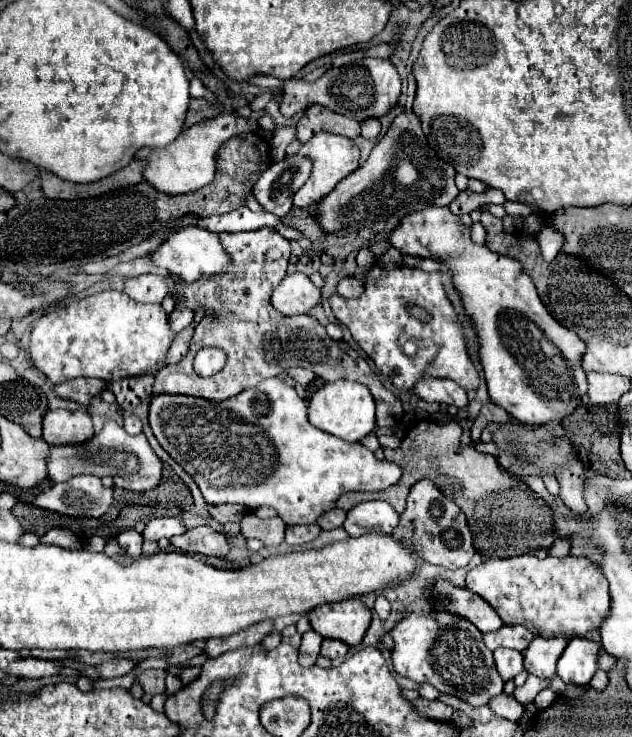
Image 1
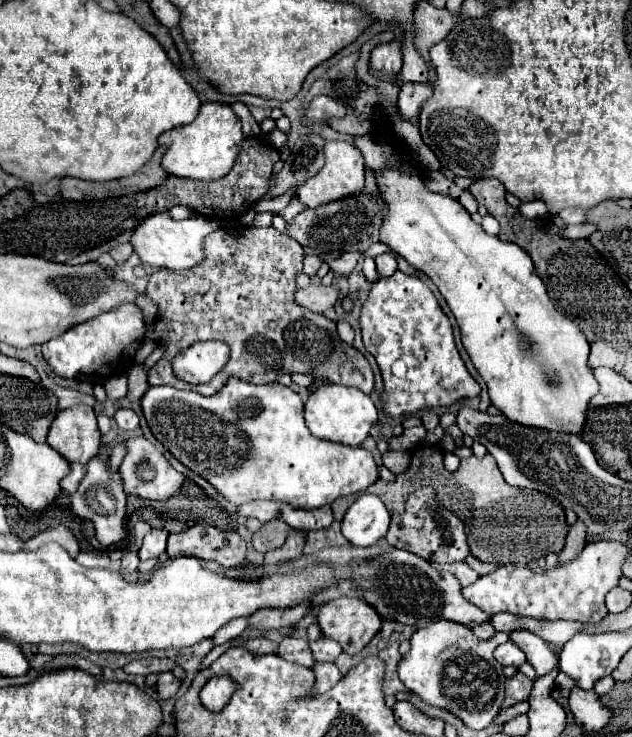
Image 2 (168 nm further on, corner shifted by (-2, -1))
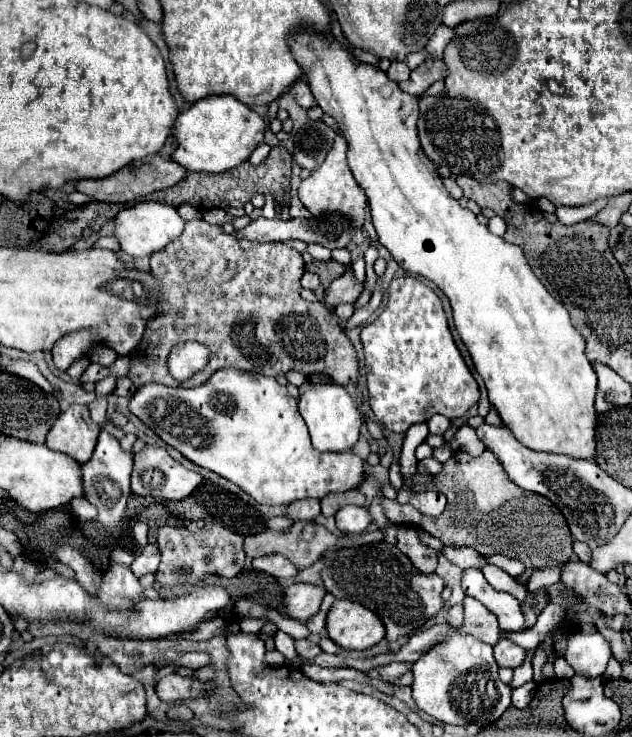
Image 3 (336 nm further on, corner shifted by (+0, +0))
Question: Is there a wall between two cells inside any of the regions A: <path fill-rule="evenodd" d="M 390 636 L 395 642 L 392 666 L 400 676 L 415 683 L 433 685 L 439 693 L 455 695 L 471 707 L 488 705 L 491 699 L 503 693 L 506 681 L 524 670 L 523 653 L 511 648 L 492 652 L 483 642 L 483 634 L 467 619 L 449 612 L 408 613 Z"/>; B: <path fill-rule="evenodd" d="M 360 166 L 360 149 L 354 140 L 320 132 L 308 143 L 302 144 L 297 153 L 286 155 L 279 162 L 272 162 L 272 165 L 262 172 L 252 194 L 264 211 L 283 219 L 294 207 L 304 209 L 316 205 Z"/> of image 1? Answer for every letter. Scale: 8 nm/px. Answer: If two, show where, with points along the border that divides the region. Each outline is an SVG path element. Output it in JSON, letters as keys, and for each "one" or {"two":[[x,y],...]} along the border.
{"A":{"two":[[494,652],[494,665],[504,682]]},"B":{"two":[[298,151],[304,153],[311,160],[312,167],[308,178],[292,197],[294,206]]}}

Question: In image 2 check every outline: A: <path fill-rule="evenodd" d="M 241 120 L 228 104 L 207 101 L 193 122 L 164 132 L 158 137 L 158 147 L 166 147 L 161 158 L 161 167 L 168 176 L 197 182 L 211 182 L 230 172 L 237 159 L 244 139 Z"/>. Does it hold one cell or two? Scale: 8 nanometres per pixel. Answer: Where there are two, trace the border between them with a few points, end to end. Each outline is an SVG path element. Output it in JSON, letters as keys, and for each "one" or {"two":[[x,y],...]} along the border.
{"A":"one"}

